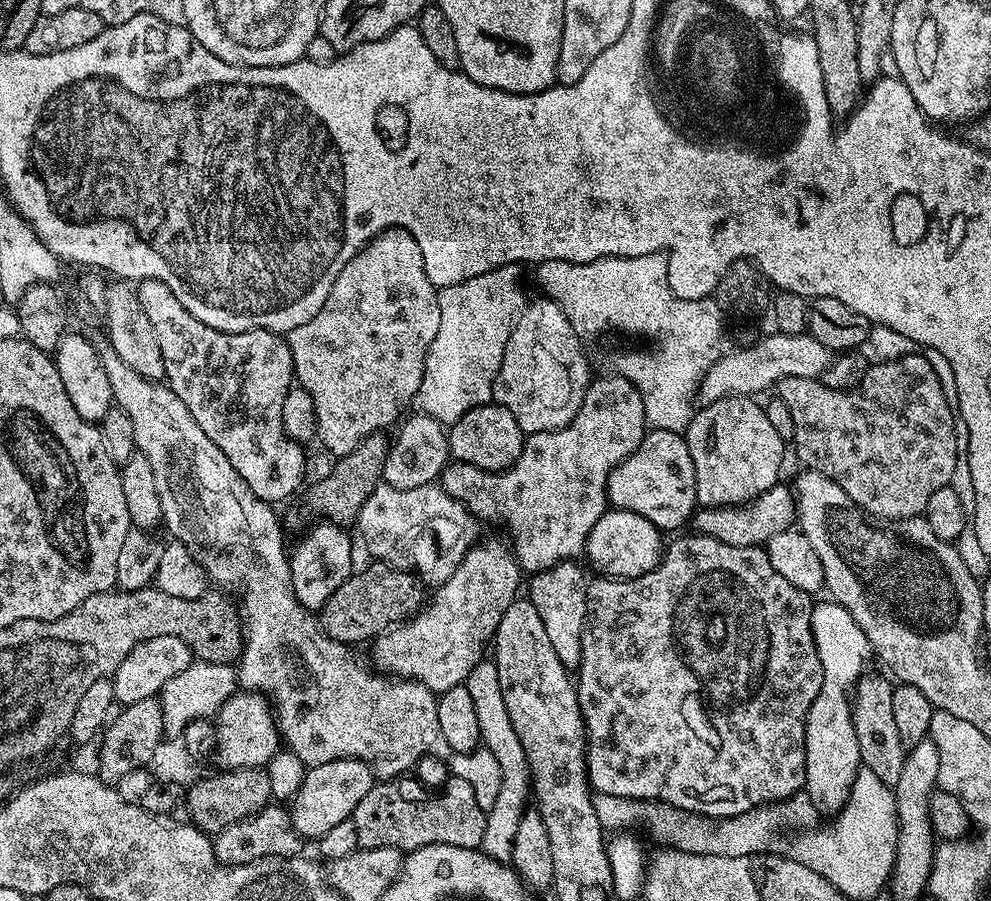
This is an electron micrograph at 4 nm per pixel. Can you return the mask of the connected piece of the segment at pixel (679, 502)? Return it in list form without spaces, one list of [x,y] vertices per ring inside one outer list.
[[[652,428],[645,431],[642,442],[610,474],[608,504],[640,514],[664,534],[675,533],[693,519],[697,511],[694,462],[690,458],[687,439],[679,432]]]

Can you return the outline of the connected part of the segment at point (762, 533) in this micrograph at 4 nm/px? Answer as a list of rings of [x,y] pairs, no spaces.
[[[784,482],[766,490],[749,504],[741,504],[735,508],[700,508],[695,513],[695,531],[701,536],[718,538],[718,542],[727,542],[730,546],[764,546],[774,534],[789,531],[797,523],[796,498],[791,487]]]

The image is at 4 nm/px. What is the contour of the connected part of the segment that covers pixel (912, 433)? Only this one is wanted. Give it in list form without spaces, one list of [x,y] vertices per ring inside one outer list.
[[[913,354],[900,357],[897,360],[873,363],[860,384],[852,391],[840,392],[828,389],[820,378],[782,378],[778,385],[778,398],[782,402],[786,402],[791,416],[794,417],[794,445],[796,444],[796,452],[800,455],[801,462],[811,471],[821,472],[826,478],[838,482],[838,486],[842,486],[842,490],[846,490],[848,497],[862,511],[883,520],[905,520],[906,518],[923,516],[926,510],[926,502],[930,502],[934,490],[949,487],[951,474],[954,472],[957,459],[956,428],[958,420],[954,415],[953,401],[946,398],[946,394],[942,390],[942,383],[940,383],[938,375],[934,372],[934,367],[930,366],[930,362],[927,361],[924,355]]]

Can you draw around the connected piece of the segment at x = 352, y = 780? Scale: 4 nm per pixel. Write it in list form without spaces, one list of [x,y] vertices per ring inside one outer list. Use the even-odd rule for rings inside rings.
[[[339,760],[338,762],[326,762],[325,764],[313,764],[305,771],[304,781],[296,795],[290,800],[290,815],[292,825],[296,833],[305,841],[319,841],[326,830],[349,819],[352,811],[370,794],[374,783],[371,768],[361,760]]]

